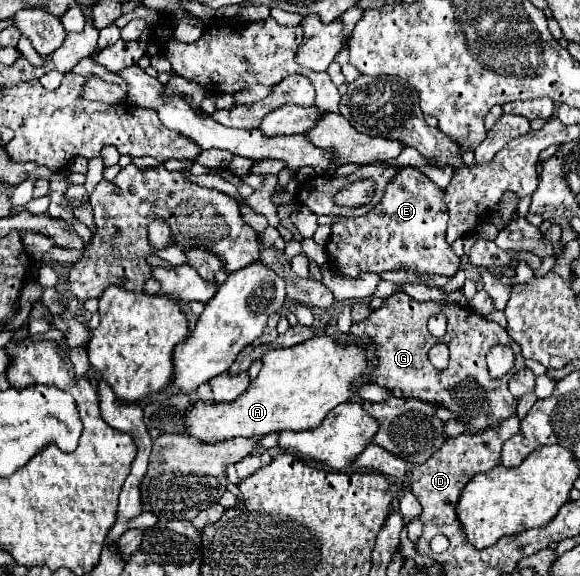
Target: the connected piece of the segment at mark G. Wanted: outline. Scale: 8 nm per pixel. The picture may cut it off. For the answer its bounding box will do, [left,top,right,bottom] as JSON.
[348,293,524,433]

